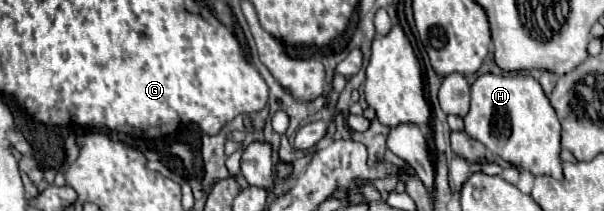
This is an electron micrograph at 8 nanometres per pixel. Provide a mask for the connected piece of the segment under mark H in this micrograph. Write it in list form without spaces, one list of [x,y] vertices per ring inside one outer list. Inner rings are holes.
[[[483,74],[471,86],[471,108],[465,116],[465,132],[479,140],[491,154],[521,166],[533,176],[563,178],[561,172],[561,124],[539,82],[525,74]]]

